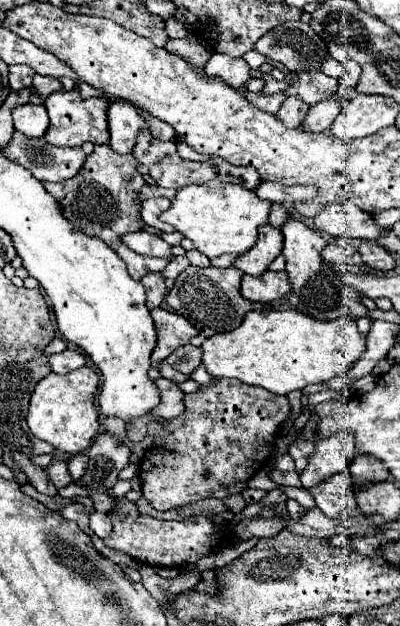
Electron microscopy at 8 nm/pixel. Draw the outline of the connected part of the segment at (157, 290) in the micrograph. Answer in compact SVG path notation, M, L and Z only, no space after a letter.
M148 273L140 279L140 283L146 289L146 307L154 309L162 303L166 295L166 285L164 285L164 275L162 273Z

